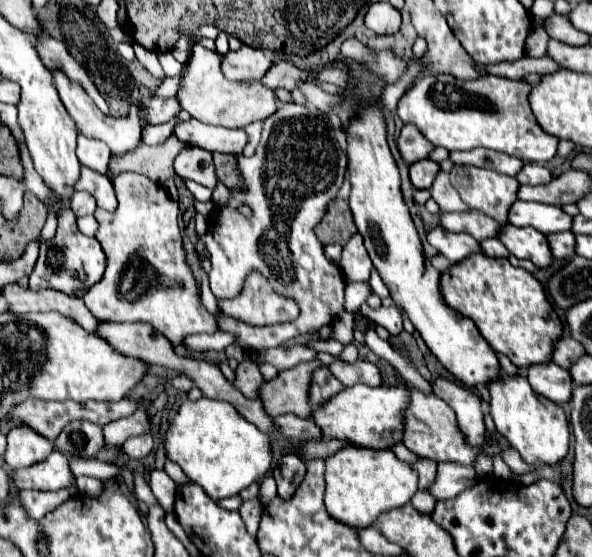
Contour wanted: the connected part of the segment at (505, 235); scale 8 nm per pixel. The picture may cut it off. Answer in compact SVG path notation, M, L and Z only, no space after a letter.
M503 225L501 241L517 259L529 259L539 269L547 269L553 263L553 253L547 237L533 227Z

